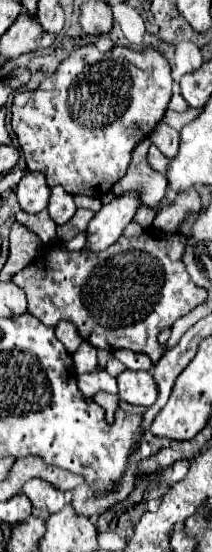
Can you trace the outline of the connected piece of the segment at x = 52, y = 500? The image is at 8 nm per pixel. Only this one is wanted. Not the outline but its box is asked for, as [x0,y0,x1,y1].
[22,478,66,512]

